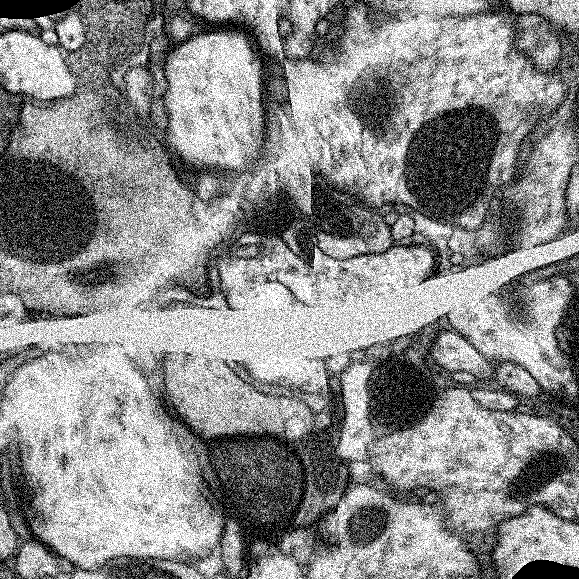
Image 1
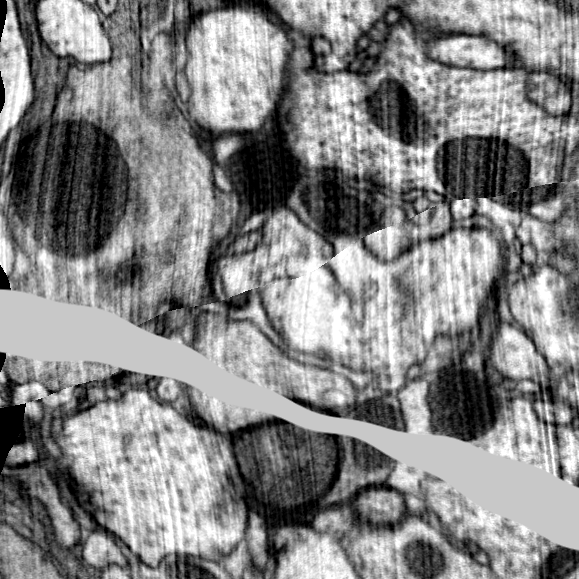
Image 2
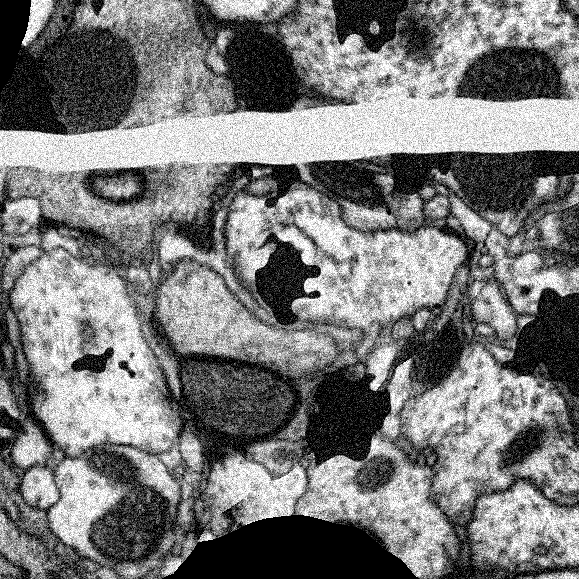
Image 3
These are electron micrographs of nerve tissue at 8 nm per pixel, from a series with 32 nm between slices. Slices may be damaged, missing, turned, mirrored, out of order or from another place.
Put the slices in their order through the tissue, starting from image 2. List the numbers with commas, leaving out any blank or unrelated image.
2, 1, 3

